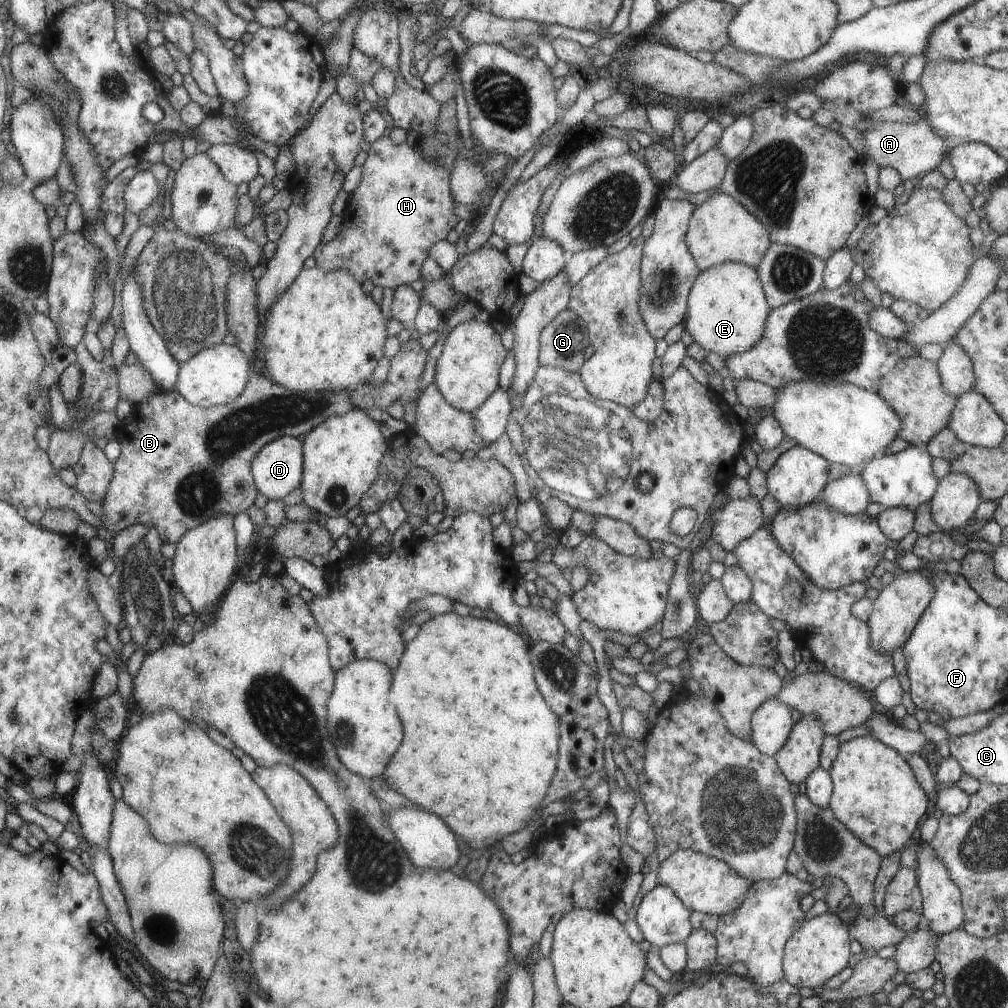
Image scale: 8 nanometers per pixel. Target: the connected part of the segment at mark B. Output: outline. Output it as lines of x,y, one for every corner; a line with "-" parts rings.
231,258
228,259
231,277
226,285
226,326
230,327
227,332
235,338
234,345
242,350
250,361
250,375
246,389
235,398
234,402
213,407
190,404
173,389
149,394
139,404
132,405
130,416
125,418
117,432
122,452
115,463
114,481
107,498
103,501
105,516
102,522
111,532
121,532
126,527
140,524
145,528
155,528
162,544
176,544
187,530
194,529
211,518
217,518
221,514
229,514
233,517
243,510
247,511
254,504
258,493
250,466
264,445
274,441
275,438
307,434
327,418
345,414
347,410
356,408
349,400
351,394
349,390
296,392
275,385
261,372
255,370
253,360
255,360
259,324
259,316
255,308
256,282
253,280
250,266
240,267

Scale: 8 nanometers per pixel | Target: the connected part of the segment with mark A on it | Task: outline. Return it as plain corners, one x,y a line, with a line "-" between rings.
922,120
905,124
899,122
870,121
871,126
865,134
861,135
864,142
863,156
871,159
881,167
891,166
899,172
902,181
913,179
916,181
920,176
937,169
937,165
945,156
949,157
952,146
947,146
938,135
931,131
930,124

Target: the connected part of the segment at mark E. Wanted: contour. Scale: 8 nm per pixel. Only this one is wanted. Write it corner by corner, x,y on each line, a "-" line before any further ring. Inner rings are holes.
721,262
703,270
691,286
687,307
684,330
698,346
705,351
711,350
722,359
755,346
762,338
770,315
755,267
739,262

